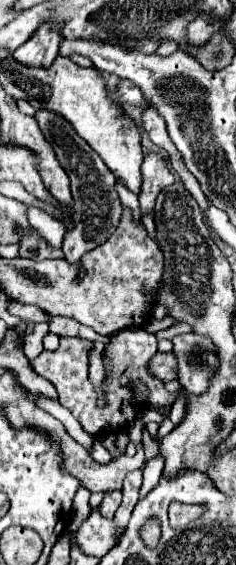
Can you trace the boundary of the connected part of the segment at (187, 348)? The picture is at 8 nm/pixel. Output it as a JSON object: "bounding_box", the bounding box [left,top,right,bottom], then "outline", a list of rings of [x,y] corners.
{"bounding_box":[172,334,218,394],"outline":[[[180,334],[174,336],[172,342],[172,352],[178,358],[178,378],[182,388],[200,394],[206,390],[206,382],[218,366],[214,344],[208,338],[198,338],[198,334]]]}

